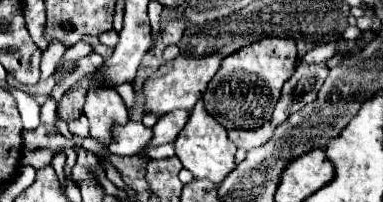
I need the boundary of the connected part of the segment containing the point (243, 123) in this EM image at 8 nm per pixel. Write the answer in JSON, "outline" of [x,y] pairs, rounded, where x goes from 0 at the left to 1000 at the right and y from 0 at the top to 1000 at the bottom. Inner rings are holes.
{"outline":[[[689,178],[658,218],[632,228],[627,248],[595,267],[580,297],[564,386],[548,396],[548,436],[538,436],[527,475],[538,545],[595,644],[601,634],[648,644],[679,624],[710,564],[736,416],[768,356],[768,307],[773,307],[773,208],[762,188]]]}

